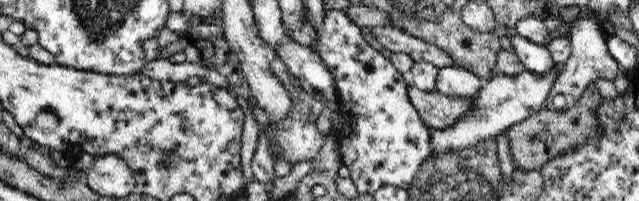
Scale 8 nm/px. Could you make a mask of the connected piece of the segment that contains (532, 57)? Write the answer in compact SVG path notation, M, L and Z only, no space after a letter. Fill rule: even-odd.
M520 36L510 38L515 54L520 58L525 69L534 73L548 73L554 67L555 61L547 47L533 43Z

